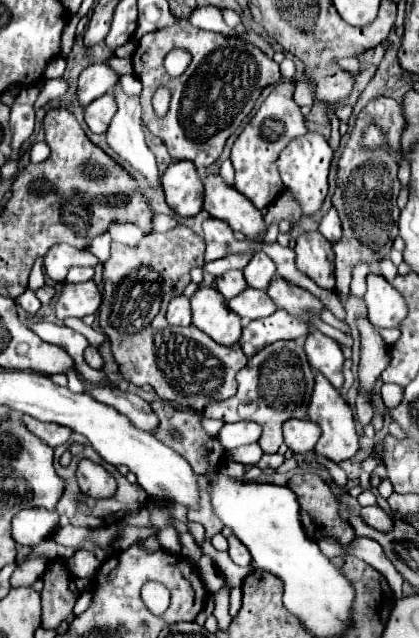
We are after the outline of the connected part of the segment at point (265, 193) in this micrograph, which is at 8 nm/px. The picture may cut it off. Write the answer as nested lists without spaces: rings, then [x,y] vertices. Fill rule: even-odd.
[[[289,81],[277,83],[271,95],[261,103],[255,117],[245,125],[241,135],[235,139],[231,149],[231,163],[235,167],[235,187],[239,193],[251,199],[257,209],[265,209],[267,205],[271,205],[275,197],[279,197],[279,193],[285,191],[275,161],[289,141],[293,141],[295,137],[303,137],[307,133],[305,115],[293,101],[293,89],[295,85]]]

